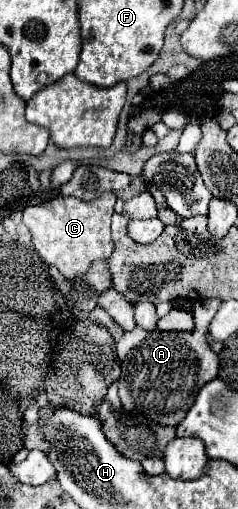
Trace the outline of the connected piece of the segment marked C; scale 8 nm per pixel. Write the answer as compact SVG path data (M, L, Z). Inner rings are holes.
M106 192L92 202L56 196L38 206L24 208L24 224L32 232L34 248L42 256L42 260L56 266L66 278L74 280L86 274L94 260L110 258L114 248L110 238L110 218L114 216L114 204L114 192Z

